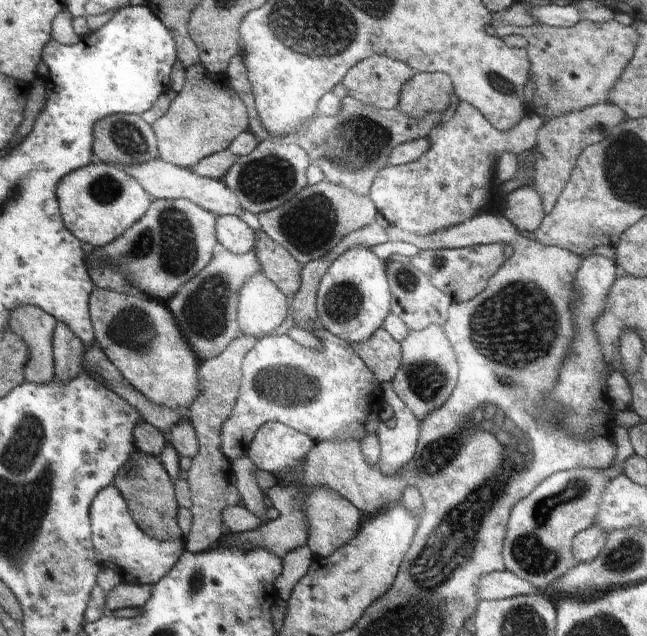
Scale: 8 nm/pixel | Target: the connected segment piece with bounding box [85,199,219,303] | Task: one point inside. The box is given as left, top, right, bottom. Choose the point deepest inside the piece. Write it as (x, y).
(175, 239)

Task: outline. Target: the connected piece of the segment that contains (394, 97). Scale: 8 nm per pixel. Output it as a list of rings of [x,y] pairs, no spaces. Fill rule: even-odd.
[[[374,54],[370,58],[358,62],[344,76],[342,86],[348,91],[348,97],[354,98],[363,104],[368,104],[378,109],[396,109],[398,102],[400,102],[402,86],[415,74],[415,71],[404,62],[393,60],[388,56]]]

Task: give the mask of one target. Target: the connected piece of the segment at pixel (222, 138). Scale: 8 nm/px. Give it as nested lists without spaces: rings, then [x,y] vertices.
[[[201,63],[190,66],[183,88],[172,100],[168,112],[151,125],[157,139],[159,158],[181,168],[194,168],[200,160],[227,150],[242,133],[249,130],[247,109],[225,75],[210,73]]]

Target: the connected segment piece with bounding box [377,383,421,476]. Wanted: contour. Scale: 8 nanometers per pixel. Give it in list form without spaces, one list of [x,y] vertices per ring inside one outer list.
[[[382,383],[381,388],[384,401],[394,411],[396,426],[388,428],[383,421],[378,424],[377,435],[381,446],[378,464],[386,476],[392,476],[414,457],[421,422],[418,422],[416,416],[398,399],[390,383]]]

